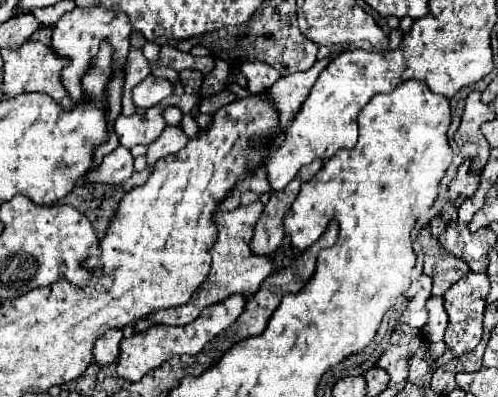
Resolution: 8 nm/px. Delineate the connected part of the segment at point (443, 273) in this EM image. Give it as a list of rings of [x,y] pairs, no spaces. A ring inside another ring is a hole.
[[[428,225],[422,227],[418,241],[420,245],[424,245],[424,273],[434,279],[434,287],[432,287],[434,295],[446,293],[446,289],[454,281],[462,279],[470,271],[470,267],[466,267],[462,259],[450,255],[446,249],[438,245],[438,241],[430,235]]]

